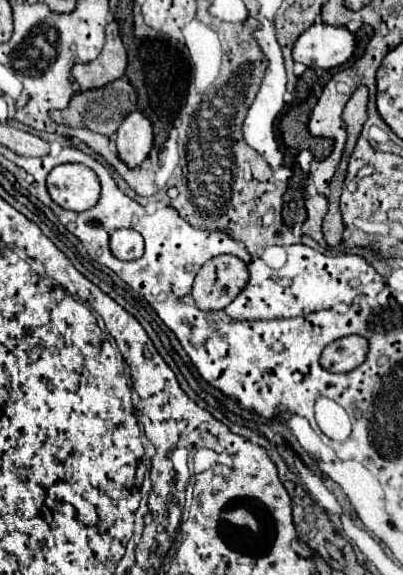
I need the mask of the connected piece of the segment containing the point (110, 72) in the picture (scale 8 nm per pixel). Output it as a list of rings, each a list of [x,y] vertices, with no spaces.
[[[112,21],[106,25],[106,45],[102,53],[84,65],[74,65],[72,77],[80,85],[80,91],[90,91],[104,87],[124,75],[126,69],[126,49],[120,39],[118,23]]]

